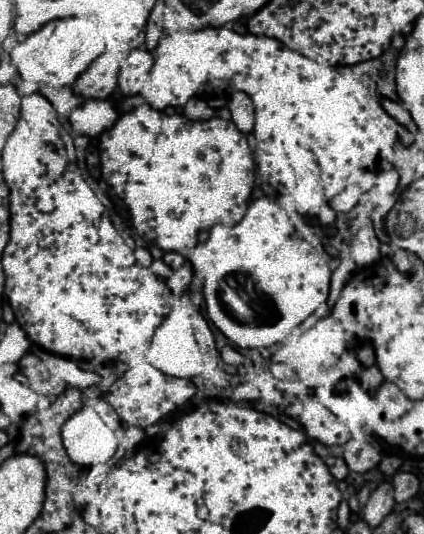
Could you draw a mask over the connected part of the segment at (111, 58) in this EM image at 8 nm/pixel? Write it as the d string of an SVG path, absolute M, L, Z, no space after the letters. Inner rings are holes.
M112 53L100 55L74 83L76 93L94 99L110 99L118 87L120 59Z

